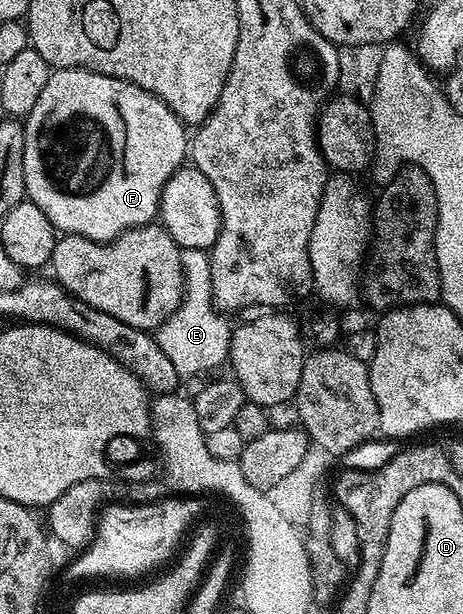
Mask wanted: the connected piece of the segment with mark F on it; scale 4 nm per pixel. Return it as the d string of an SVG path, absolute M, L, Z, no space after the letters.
M88 68L54 69L49 82L45 82L45 90L41 90L41 98L37 98L37 106L33 106L33 110L25 117L23 133L25 134L23 169L25 170L26 199L41 206L45 218L49 218L56 233L84 236L87 240L96 240L99 244L117 238L131 228L140 228L143 224L152 223L159 215L159 199L165 182L169 182L172 174L184 167L189 156L188 129L183 121L177 118L177 114L173 114L173 110L169 110L169 106L165 106L165 102L161 102L161 98L157 98L149 90L141 90L141 86L137 86L133 82L106 76L100 72L91 72Z

